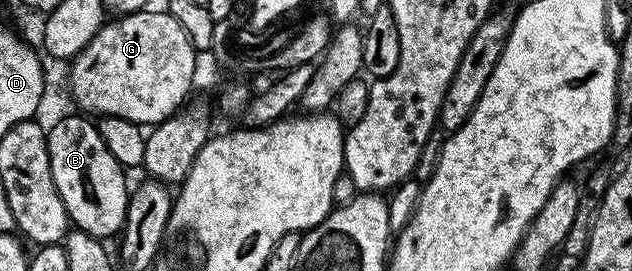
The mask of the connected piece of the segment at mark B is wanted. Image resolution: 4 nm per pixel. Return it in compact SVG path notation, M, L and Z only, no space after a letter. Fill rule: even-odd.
M75 114L79 116L63 116L59 121L56 122L52 128L49 128L47 132L47 149L49 150L49 162L51 163L51 169L53 170L53 182L57 186L57 190L61 194L63 199L63 205L67 211L68 221L78 231L87 232L89 235L96 238L104 238L103 236L112 236L112 238L118 237L123 231L123 224L127 221L127 202L129 199L129 187L127 188L127 180L125 175L125 169L122 164L117 162L117 158L113 158L113 154L109 154L109 150L105 146L105 142L101 138L98 127L94 123L90 124L88 117L83 114Z

